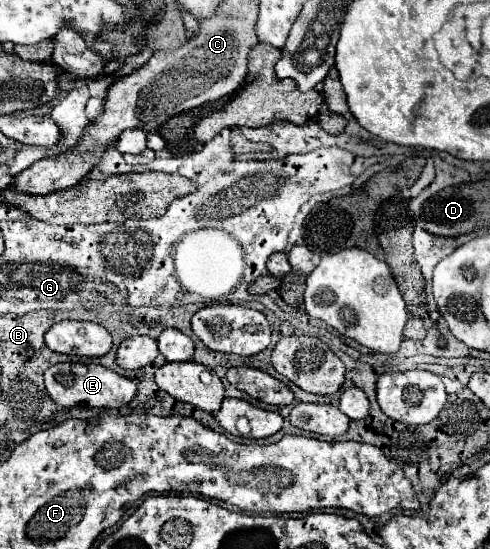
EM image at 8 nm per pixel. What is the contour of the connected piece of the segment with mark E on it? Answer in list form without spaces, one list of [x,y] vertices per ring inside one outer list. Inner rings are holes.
[[[58,363],[46,369],[44,373],[44,385],[46,391],[50,393],[50,397],[62,405],[62,407],[74,407],[74,405],[82,405],[82,407],[122,407],[126,403],[132,401],[132,397],[136,395],[136,383],[128,377],[118,375],[116,371],[110,371],[104,365],[98,363]]]

